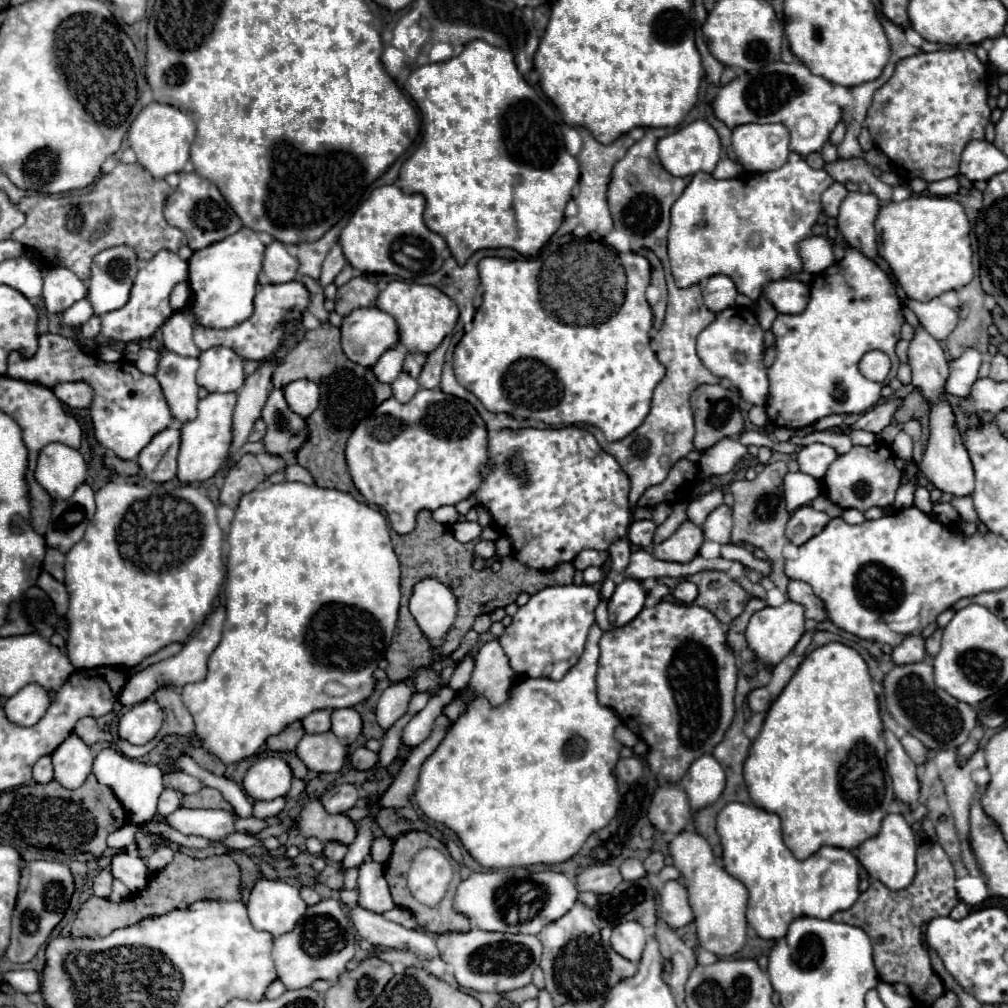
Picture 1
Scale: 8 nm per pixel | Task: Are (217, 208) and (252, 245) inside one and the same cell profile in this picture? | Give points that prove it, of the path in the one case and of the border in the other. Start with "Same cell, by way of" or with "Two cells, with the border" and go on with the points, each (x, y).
Two cells, with the border (193, 251), (198, 251), (199, 249), (206, 248), (206, 246), (210, 246), (210, 244), (225, 240), (243, 227)

